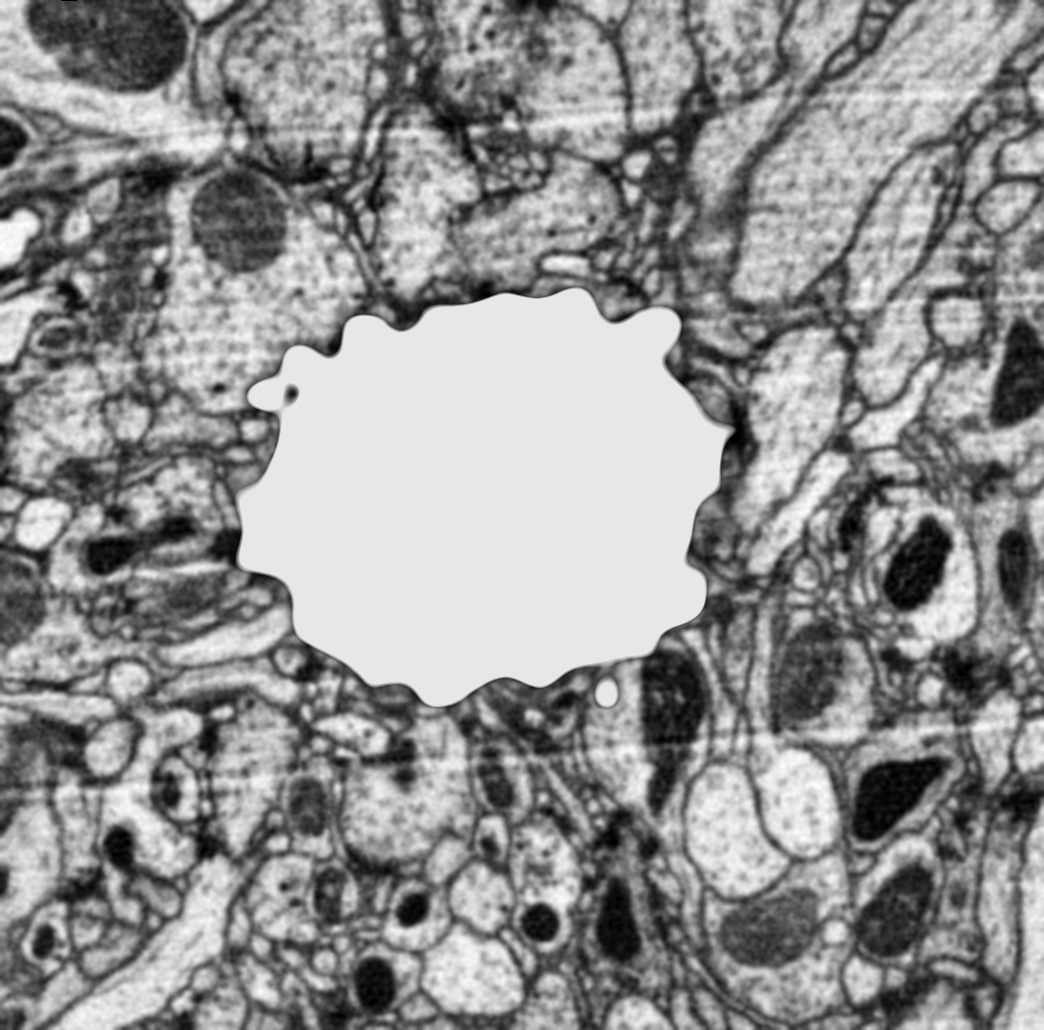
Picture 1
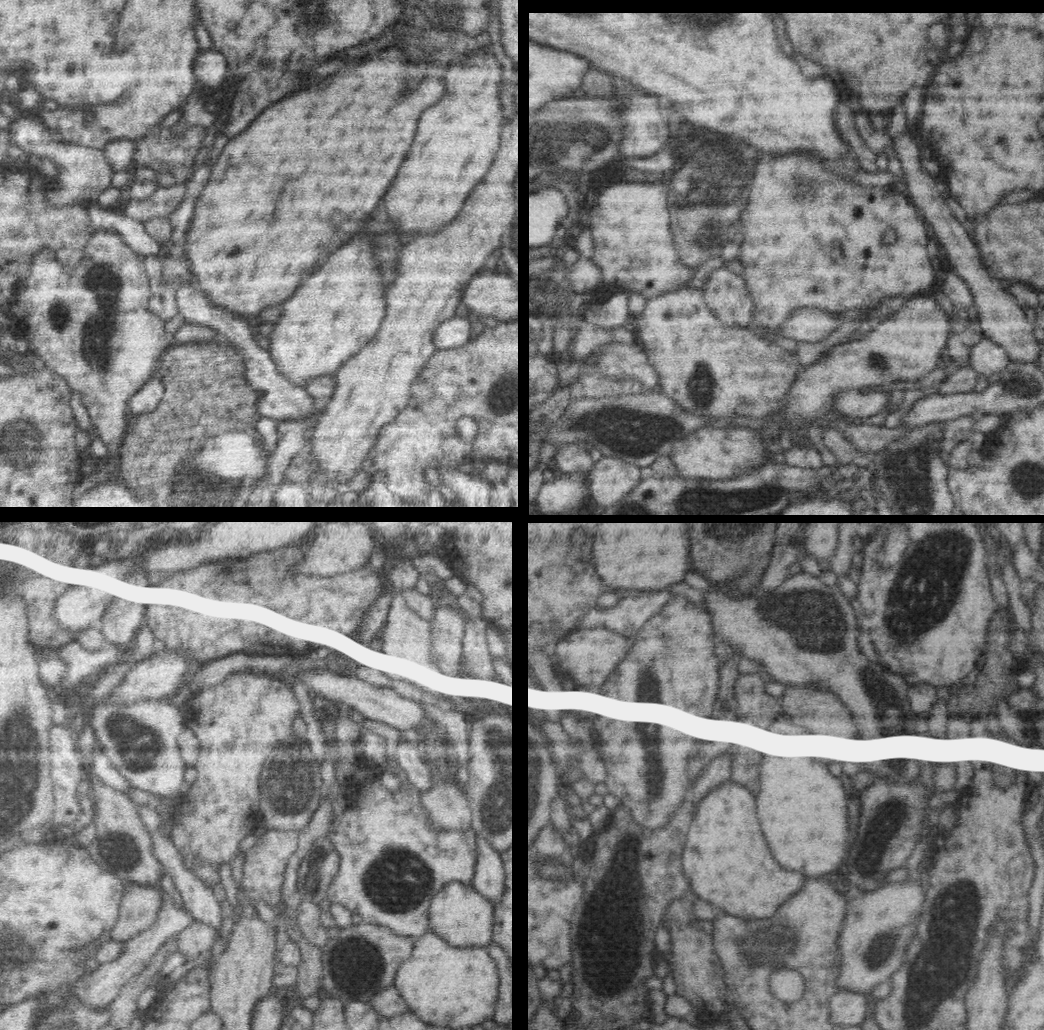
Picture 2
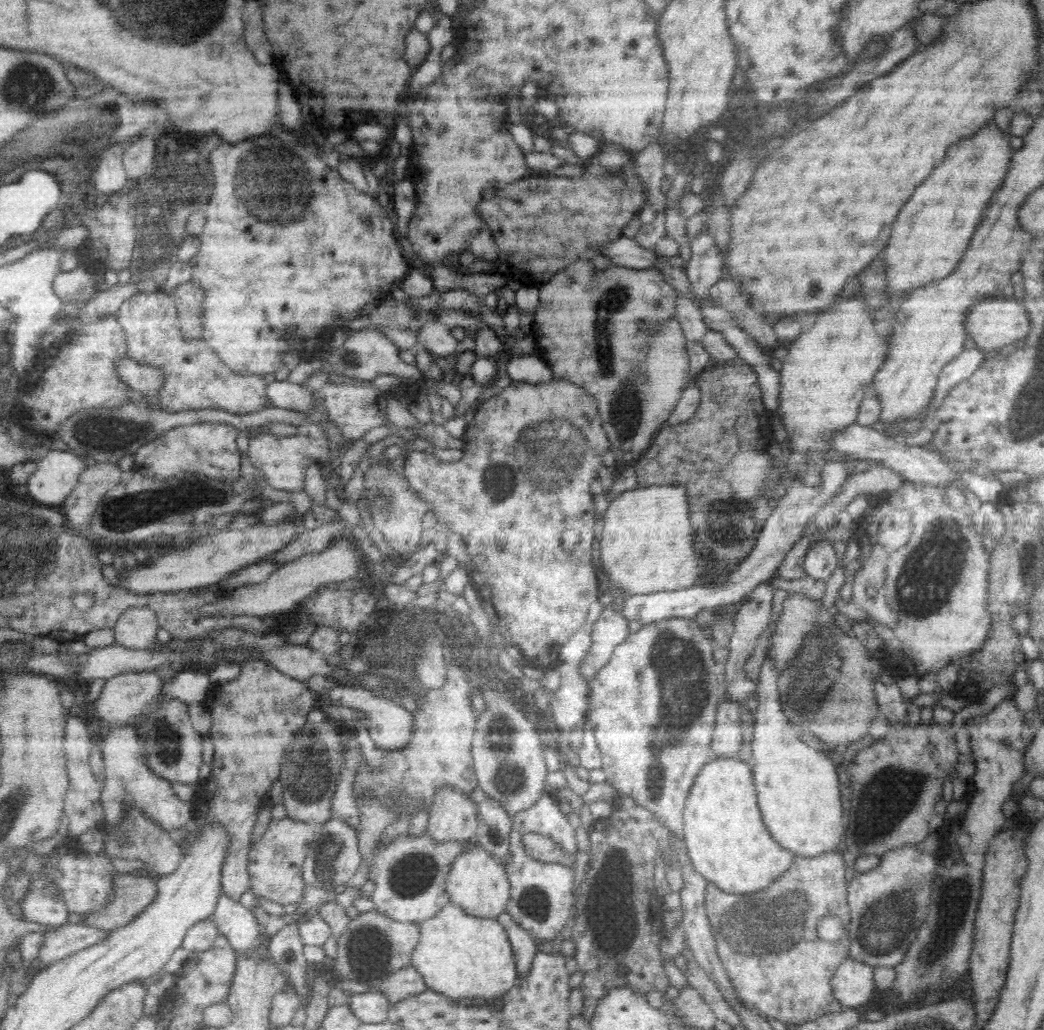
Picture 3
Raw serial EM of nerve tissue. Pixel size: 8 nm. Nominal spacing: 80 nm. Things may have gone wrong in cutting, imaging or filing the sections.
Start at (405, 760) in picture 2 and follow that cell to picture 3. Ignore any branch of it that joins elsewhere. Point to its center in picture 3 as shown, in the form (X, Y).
(391, 726)

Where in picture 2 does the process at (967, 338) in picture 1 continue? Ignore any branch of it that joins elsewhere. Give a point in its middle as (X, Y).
(493, 293)

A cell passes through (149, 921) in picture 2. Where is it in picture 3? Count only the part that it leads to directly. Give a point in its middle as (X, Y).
(132, 892)

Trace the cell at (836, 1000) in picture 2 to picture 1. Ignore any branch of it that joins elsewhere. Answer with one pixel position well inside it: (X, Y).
(863, 980)

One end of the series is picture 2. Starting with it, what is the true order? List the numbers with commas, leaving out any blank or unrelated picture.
2, 3, 1

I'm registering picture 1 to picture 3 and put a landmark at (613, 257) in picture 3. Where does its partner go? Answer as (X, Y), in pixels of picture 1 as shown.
(581, 272)

